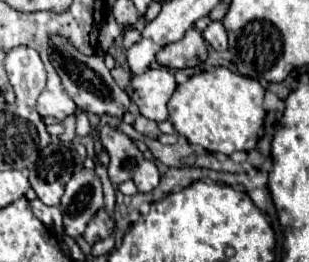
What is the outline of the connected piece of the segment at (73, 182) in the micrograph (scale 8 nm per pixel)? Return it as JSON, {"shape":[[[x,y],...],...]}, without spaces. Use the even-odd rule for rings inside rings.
{"shape":[[[83,169],[75,173],[65,185],[65,195],[61,197],[65,233],[73,239],[79,239],[91,215],[99,207],[103,207],[103,187],[95,171]]]}

